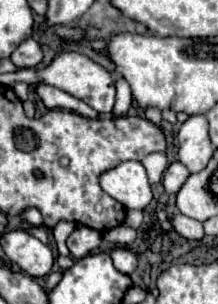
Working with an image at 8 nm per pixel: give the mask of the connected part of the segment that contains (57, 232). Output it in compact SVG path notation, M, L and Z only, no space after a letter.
M62 220L56 224L56 228L52 230L54 232L54 238L56 238L56 246L58 246L58 252L64 254L64 256L70 256L68 252L68 246L66 246L66 240L68 236L74 232L76 228L76 222L68 222L68 220Z

